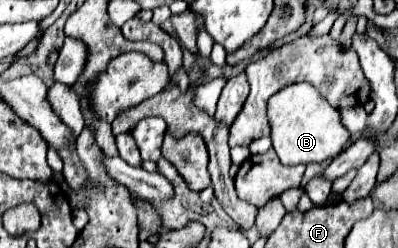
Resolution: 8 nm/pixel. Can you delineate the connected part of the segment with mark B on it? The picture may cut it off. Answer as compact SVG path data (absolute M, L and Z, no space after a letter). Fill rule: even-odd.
M295 83L271 95L267 101L267 117L273 149L285 165L307 165L333 159L349 141L349 131L339 123L339 111L331 107L309 83Z

